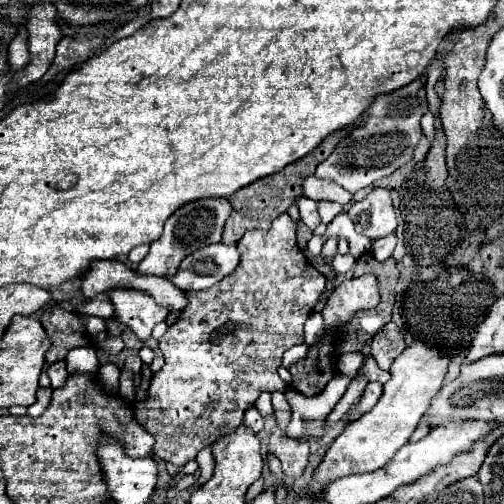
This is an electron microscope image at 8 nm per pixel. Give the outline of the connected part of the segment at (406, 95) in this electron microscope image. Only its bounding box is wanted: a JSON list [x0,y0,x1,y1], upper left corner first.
[315,80,427,192]

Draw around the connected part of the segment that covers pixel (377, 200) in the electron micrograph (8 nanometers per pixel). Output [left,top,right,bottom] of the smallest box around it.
[349,188,397,240]

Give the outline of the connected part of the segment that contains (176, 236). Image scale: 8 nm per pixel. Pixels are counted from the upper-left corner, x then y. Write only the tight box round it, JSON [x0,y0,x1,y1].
[137,200,231,278]

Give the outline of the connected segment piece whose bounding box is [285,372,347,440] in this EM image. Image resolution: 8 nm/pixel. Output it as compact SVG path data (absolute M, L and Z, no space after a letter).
M339 372L327 384L327 388L313 398L301 396L293 390L285 392L289 406L291 406L291 422L287 426L289 438L317 440L325 436L325 420L345 394L345 378L347 376Z

